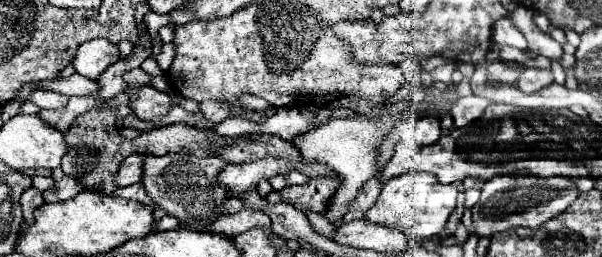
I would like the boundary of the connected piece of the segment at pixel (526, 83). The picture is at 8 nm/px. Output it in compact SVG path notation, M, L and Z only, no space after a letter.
M526 67L520 75L520 79L516 81L516 87L522 89L524 93L534 93L540 91L548 85L554 83L552 71L550 69L534 69L534 67Z

